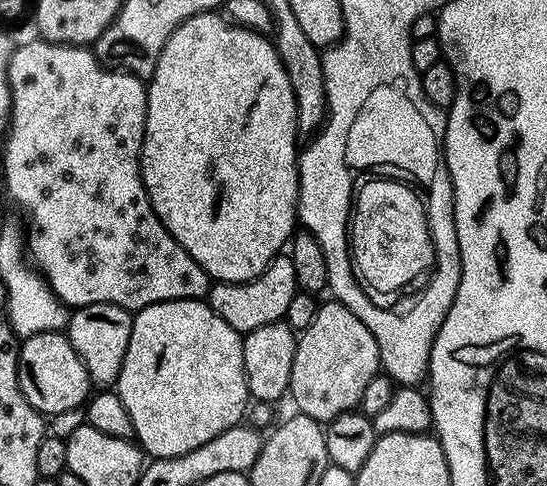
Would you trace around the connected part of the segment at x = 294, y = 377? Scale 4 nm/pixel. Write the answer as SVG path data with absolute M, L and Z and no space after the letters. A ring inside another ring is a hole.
M335 301L321 302L314 313L314 321L304 331L299 332L296 340L294 369L290 373L290 399L296 402L295 410L301 415L317 419L320 424L327 425L340 414L355 411L362 401L362 393L366 393L366 385L375 375L381 374L378 341L374 341L374 333L346 309L346 305Z

